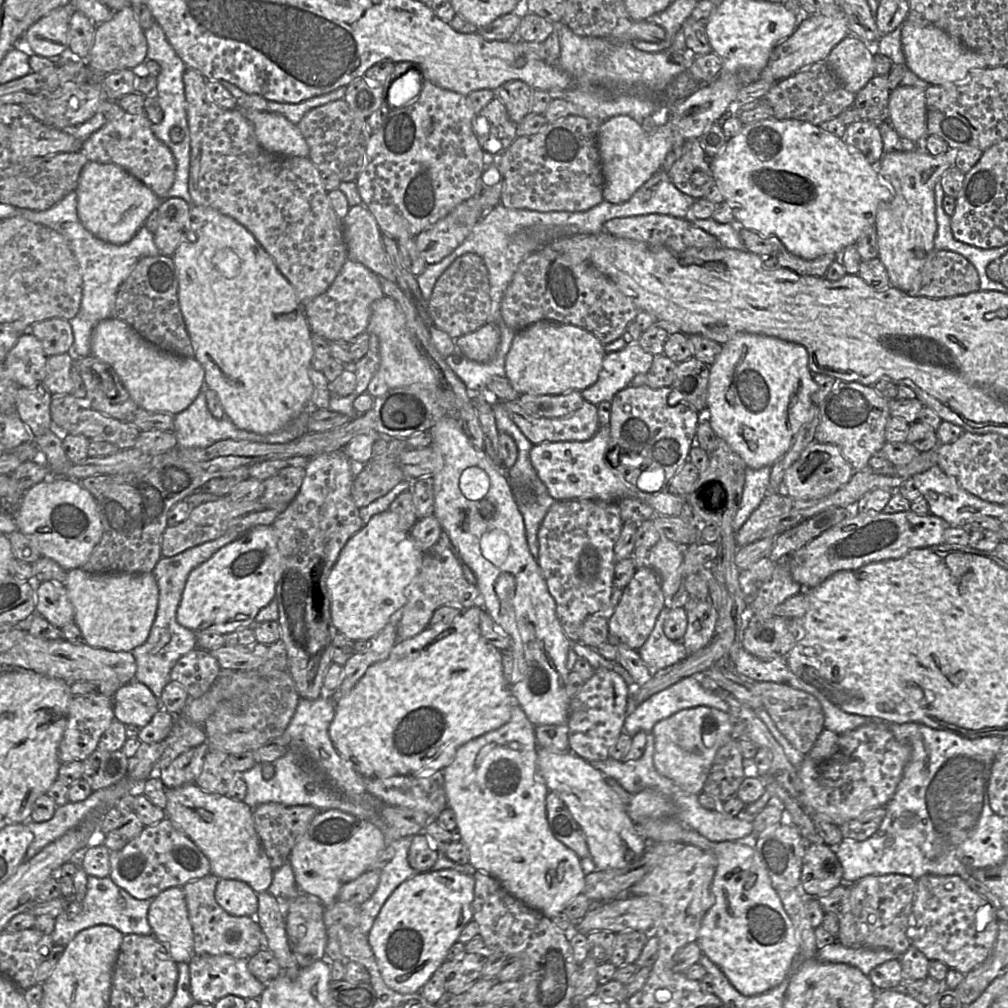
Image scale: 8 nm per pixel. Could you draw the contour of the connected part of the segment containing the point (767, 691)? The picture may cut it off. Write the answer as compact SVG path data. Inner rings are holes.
M754 682L754 692L760 696L763 707L777 729L801 754L807 755L825 729L824 714L818 700L812 695L788 685L774 682Z

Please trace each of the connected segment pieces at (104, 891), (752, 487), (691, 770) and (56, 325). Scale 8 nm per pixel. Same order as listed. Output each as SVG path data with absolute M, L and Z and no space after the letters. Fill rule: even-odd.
M87 876L87 892L82 901L82 913L74 919L68 919L67 909L55 918L55 927L52 938L54 945L66 946L82 930L96 925L110 925L119 930L123 935L137 934L153 935L153 930L148 922L148 910L153 899L138 900L125 889L118 887L109 877L97 878ZM119 897L126 900L126 907L121 907L117 901Z
M769 466L758 470L746 468L743 496L733 521L735 533L744 525L763 498L771 491L770 475L771 467Z
M697 706L678 711L660 720L653 727L653 763L657 772L673 781L682 790L700 794L717 751L733 738L728 713L708 706Z
M50 318L30 326L30 333L41 343L46 356L72 352L73 332L69 320Z

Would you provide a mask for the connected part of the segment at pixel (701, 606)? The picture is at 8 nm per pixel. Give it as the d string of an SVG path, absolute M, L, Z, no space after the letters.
M708 599L700 600L693 609L687 611L687 629L681 640L687 652L694 654L705 647L715 635L718 612Z

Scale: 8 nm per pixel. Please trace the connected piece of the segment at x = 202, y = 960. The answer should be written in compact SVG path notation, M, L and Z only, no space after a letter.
M195 955L189 962L191 994L196 1003L211 1004L228 995L243 999L258 999L265 985L255 978L248 969L248 959L230 955Z

